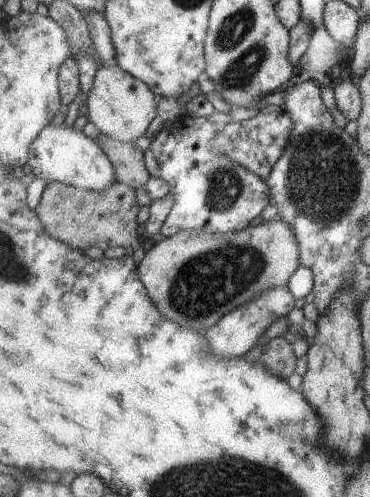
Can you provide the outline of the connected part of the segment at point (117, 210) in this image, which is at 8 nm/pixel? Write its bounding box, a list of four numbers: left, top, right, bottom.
[36,181,140,251]

